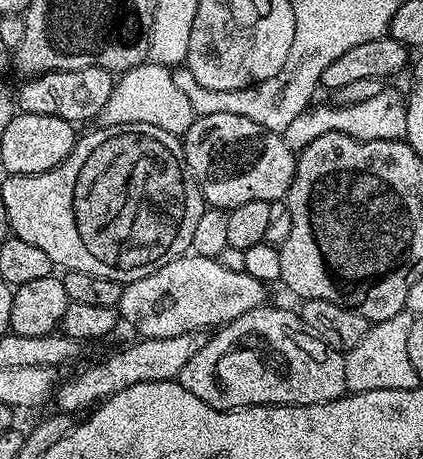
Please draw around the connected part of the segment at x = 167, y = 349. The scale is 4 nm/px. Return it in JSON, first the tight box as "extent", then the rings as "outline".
{"extent":[53,331,209,414],"outline":[[[206,331],[186,332],[177,334],[173,338],[149,338],[144,336],[136,339],[136,344],[123,348],[120,352],[112,354],[108,360],[87,368],[84,372],[76,374],[72,380],[67,380],[58,385],[53,397],[53,404],[56,404],[58,411],[63,414],[76,414],[75,412],[86,413],[103,403],[108,396],[117,394],[129,386],[137,386],[141,382],[165,382],[178,378],[181,370],[185,370],[185,362],[205,346],[209,339]]]}

